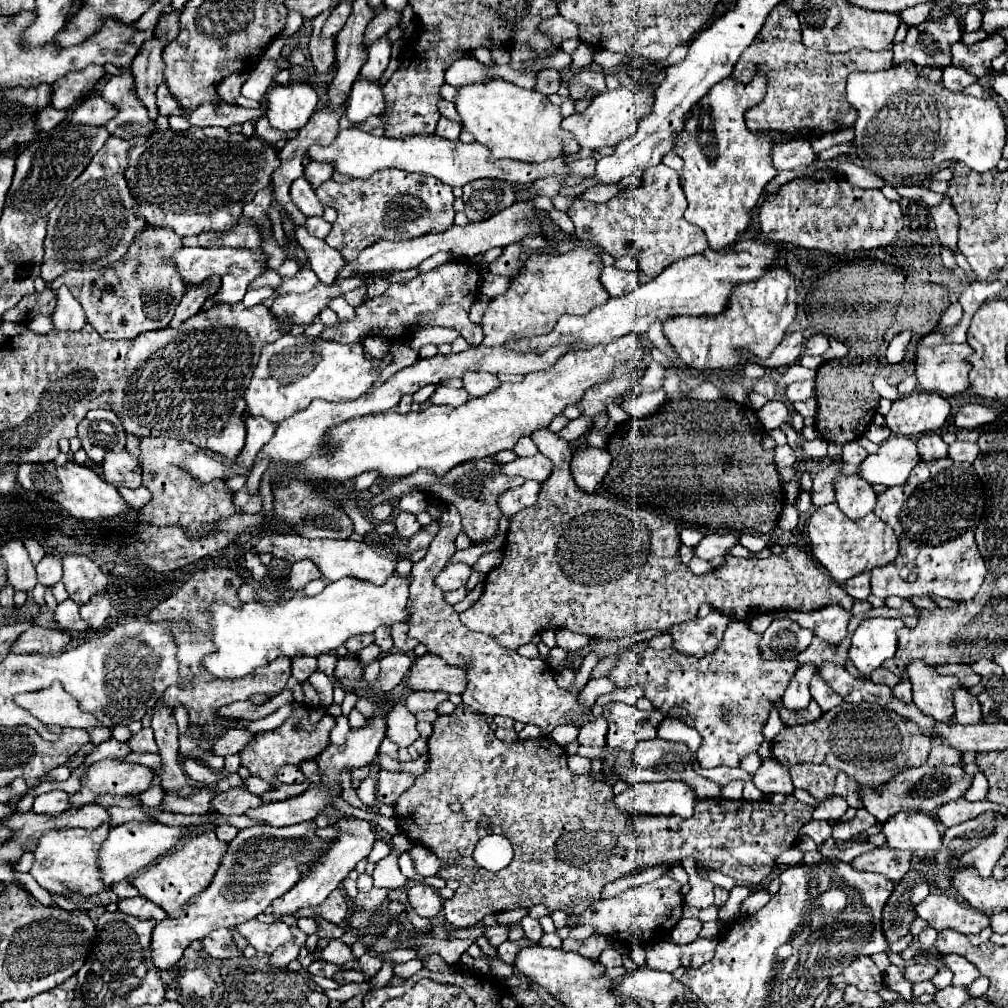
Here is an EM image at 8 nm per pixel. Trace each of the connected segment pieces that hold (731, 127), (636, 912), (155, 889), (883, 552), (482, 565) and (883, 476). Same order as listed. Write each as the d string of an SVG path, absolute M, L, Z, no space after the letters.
M758 74L750 84L740 84L734 78L726 78L724 82L716 84L694 108L692 118L686 122L684 130L676 138L674 152L684 160L682 172L680 172L680 184L688 198L688 208L684 212L684 218L692 224L696 224L708 238L708 246L712 250L722 250L724 246L732 246L736 242L736 236L744 232L750 224L750 214L758 202L758 198L764 192L764 186L778 174L770 160L770 148L772 140L752 134L746 128L744 114L750 106L758 104L766 94L766 78Z
M664 874L662 878L628 888L626 892L594 902L586 912L578 916L576 926L592 926L594 934L614 938L618 942L632 940L636 936L636 942L650 940L654 936L654 942L660 942L666 938L666 932L670 932L680 920L682 920L682 896L680 896L680 884Z
M214 830L200 832L194 838L188 838L182 848L174 848L170 854L164 854L158 858L156 864L150 864L144 868L140 876L132 880L132 886L138 890L140 896L148 898L150 902L158 904L166 910L168 916L176 918L182 910L182 906L196 894L200 894L204 888L210 886L216 870L220 868L222 856L226 854L226 842L218 840Z
M826 504L824 508L814 510L808 522L808 536L814 558L838 584L844 584L856 574L886 566L898 554L898 538L894 530L884 524L876 514L868 514L860 520L850 520L836 504Z
M500 550L488 552L488 554L480 556L480 560L474 564L474 568L480 570L480 572L484 572L484 574L488 574L492 568L496 568L500 564L500 560L502 560L502 552Z
M890 436L882 442L876 454L870 454L860 466L858 476L868 484L896 486L904 484L910 476L910 470L920 462L916 450L916 438Z

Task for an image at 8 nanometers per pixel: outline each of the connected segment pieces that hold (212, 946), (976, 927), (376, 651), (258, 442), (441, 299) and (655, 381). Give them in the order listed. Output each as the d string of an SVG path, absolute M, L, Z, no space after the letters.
M220 928L220 930L214 930L212 934L208 934L204 940L202 940L202 948L206 954L214 956L214 958L234 958L234 956L240 956L236 944L234 944L234 938L232 938L232 932L228 928Z
M930 894L914 910L916 918L928 922L928 926L940 930L956 930L960 934L980 934L988 924L988 914L972 910L968 904L956 902L946 894Z
M370 644L370 646L362 648L362 650L358 652L358 656L356 656L356 658L366 666L366 664L370 664L370 662L378 660L378 656L380 656L380 648L378 648L376 644Z
M250 416L246 420L246 446L242 450L242 454L238 456L238 460L246 466L250 466L254 462L254 456L258 454L258 450L272 438L276 426L272 422L268 422L262 416Z
M444 262L438 268L418 274L408 282L390 284L388 290L378 298L366 298L356 308L356 318L340 322L336 326L326 326L318 338L336 340L340 344L360 344L368 336L380 336L388 342L406 340L416 328L424 326L446 326L462 334L470 346L480 346L482 328L468 320L468 310L476 298L480 282L480 272L472 262Z
M652 360L646 368L646 374L640 380L640 388L642 390L652 390L652 388L660 388L662 386L662 378L664 378L664 366L658 364L656 360Z

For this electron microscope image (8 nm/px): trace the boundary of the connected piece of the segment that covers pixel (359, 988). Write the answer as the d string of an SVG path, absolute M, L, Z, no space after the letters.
M362 982L362 984L344 984L338 986L334 990L324 990L324 994L330 998L330 1000L338 1000L338 1002L346 1002L358 994L364 994L366 990L370 988L368 982Z

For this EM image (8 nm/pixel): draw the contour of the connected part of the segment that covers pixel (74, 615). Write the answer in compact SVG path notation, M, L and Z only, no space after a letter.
M70 598L64 600L62 604L58 604L58 608L54 612L54 624L64 632L82 632L82 630L86 630L88 624L80 618L78 610L80 610L80 606L76 602L72 602Z

